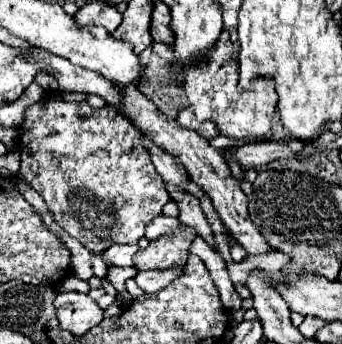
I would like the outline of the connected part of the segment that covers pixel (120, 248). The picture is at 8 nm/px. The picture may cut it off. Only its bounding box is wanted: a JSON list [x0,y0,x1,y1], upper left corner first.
[105,245,139,267]

